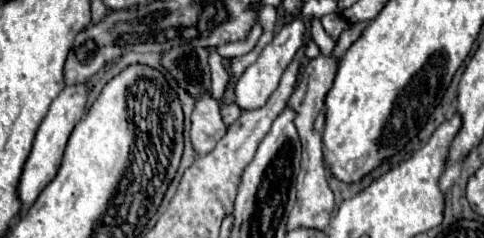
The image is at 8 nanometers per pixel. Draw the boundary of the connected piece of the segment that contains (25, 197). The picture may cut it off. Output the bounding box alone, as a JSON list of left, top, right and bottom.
[18,83,88,209]

